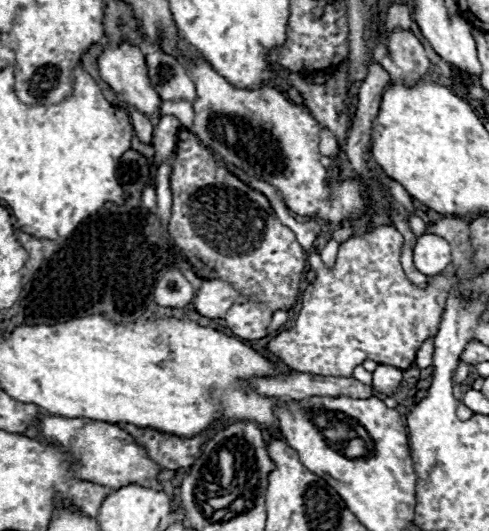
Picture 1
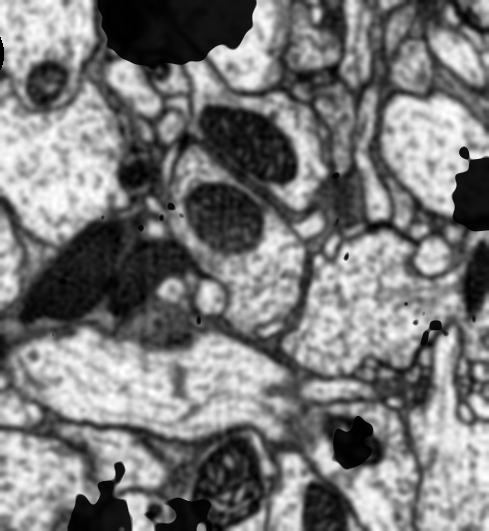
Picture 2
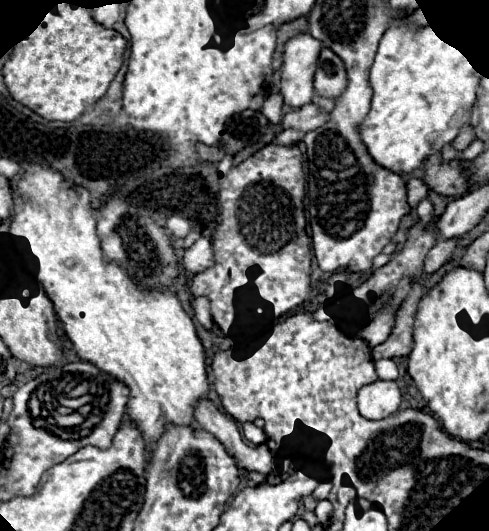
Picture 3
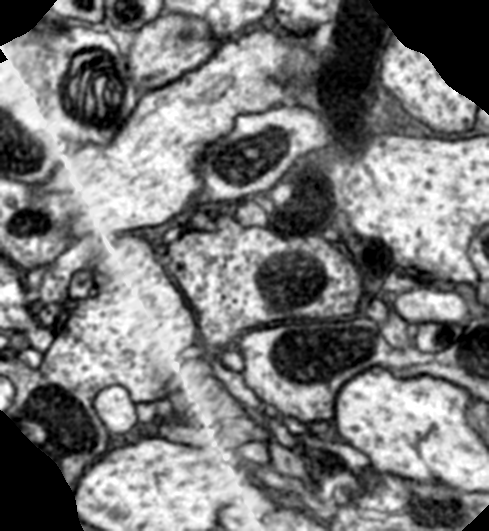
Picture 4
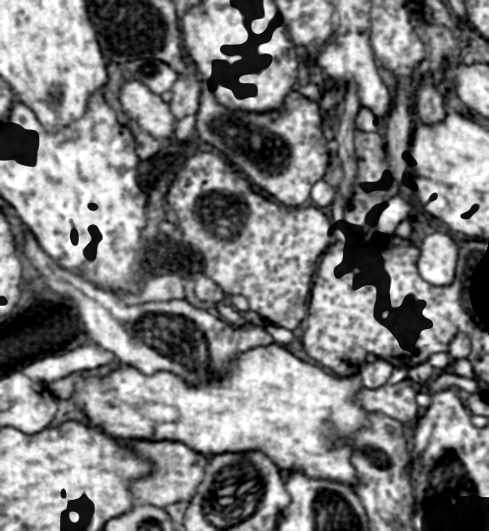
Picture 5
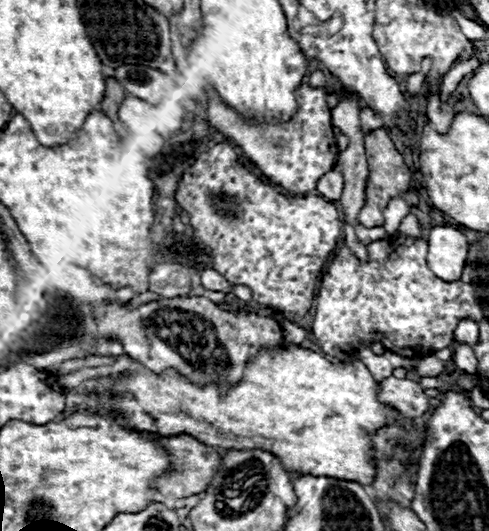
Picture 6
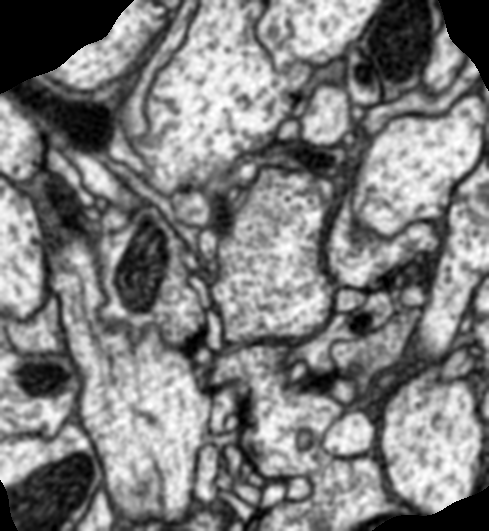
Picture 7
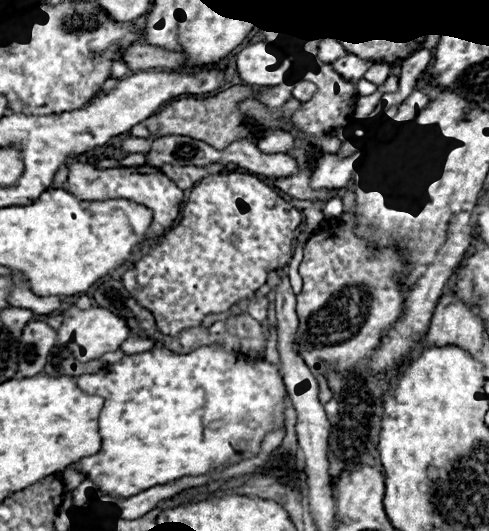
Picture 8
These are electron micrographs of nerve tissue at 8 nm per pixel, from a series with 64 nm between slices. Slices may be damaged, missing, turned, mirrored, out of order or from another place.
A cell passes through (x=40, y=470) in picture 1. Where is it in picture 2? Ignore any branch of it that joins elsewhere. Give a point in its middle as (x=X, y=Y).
(x=13, y=482)

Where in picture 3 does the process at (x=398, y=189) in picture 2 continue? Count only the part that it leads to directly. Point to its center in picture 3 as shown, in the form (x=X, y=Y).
(x=399, y=344)

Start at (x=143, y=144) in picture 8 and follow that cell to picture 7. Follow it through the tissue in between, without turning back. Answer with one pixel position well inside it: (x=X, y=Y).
(x=413, y=296)

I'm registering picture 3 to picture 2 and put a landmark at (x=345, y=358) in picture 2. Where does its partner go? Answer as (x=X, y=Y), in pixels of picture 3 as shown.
(x=244, y=402)

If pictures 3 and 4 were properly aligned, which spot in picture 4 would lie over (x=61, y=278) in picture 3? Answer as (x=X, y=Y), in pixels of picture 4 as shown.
(x=224, y=77)

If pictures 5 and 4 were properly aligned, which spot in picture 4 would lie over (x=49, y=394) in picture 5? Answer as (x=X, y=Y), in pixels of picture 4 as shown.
(x=292, y=32)

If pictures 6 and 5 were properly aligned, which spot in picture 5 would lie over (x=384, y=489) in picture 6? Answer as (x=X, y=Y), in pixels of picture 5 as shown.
(x=378, y=496)

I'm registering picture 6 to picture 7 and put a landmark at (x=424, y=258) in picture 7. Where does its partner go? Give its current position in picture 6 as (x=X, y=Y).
(x=335, y=100)

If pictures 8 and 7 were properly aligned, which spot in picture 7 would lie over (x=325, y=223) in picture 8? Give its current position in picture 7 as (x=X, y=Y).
(x=205, y=348)

